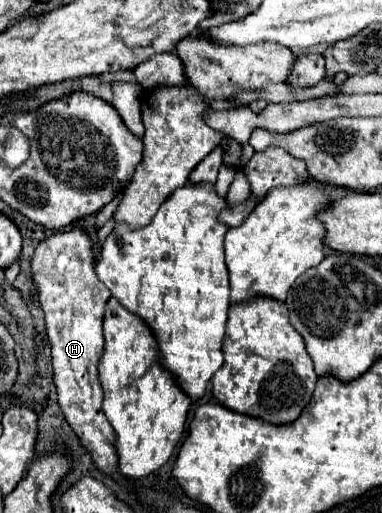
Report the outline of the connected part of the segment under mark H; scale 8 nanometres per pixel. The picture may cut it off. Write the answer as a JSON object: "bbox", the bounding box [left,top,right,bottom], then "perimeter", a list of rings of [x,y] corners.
{"bbox":[31,228,125,480],"perimeter":[[[81,228],[49,236],[37,246],[31,260],[31,270],[33,280],[39,288],[41,308],[45,312],[45,326],[53,354],[53,382],[65,420],[79,436],[81,444],[91,452],[97,468],[101,468],[115,480],[125,480],[121,474],[117,474],[115,434],[101,410],[103,390],[97,366],[103,354],[101,322],[105,302],[111,294],[109,290],[105,290],[105,284],[99,282],[95,274],[91,238]]]}

